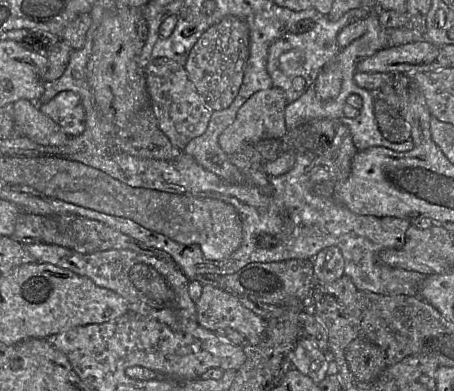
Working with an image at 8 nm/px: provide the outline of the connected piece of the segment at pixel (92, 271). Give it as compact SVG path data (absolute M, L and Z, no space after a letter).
M42 243L24 246L36 259L36 263L52 264L70 270L89 278L99 287L115 292L127 301L129 310L133 313L155 319L180 333L190 332L199 326L196 303L190 298L188 291L190 280L173 260L160 260L130 250L79 253Z

